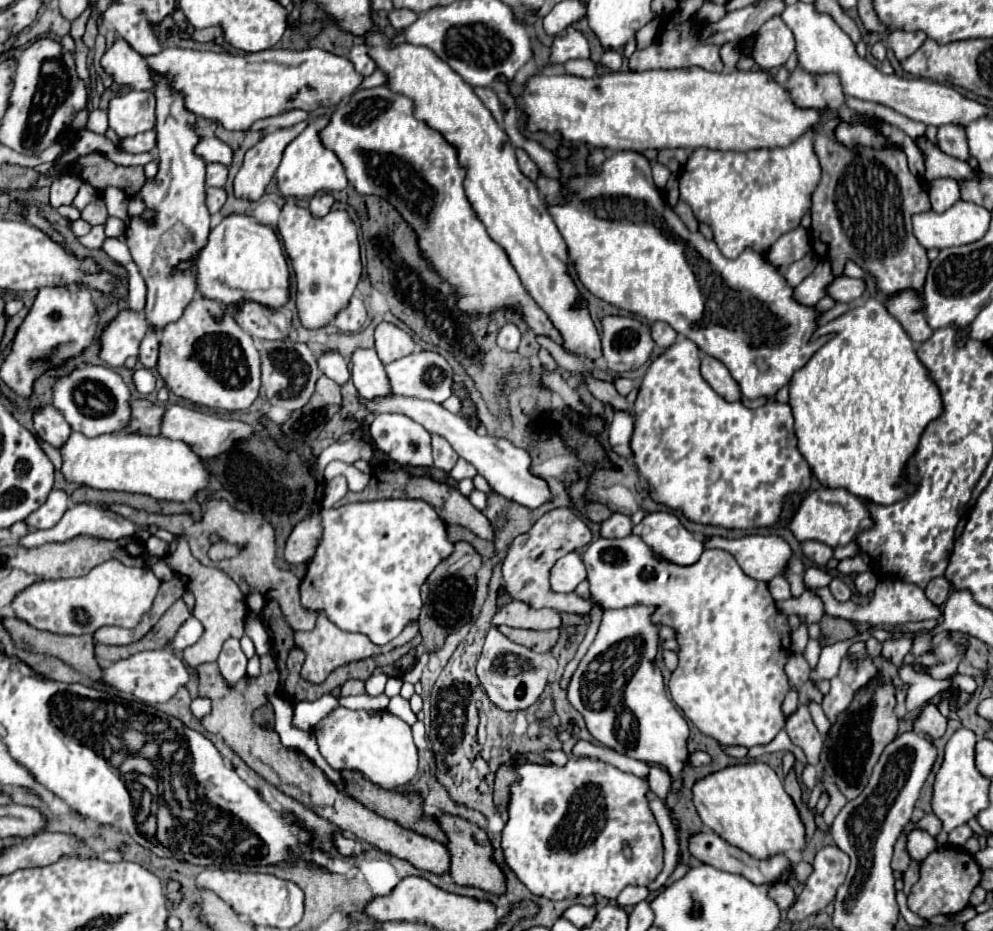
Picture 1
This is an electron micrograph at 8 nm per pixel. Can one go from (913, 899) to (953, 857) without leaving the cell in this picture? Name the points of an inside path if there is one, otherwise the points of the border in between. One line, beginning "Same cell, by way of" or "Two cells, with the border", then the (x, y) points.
Same cell, by way of (922, 897), (930, 881)

